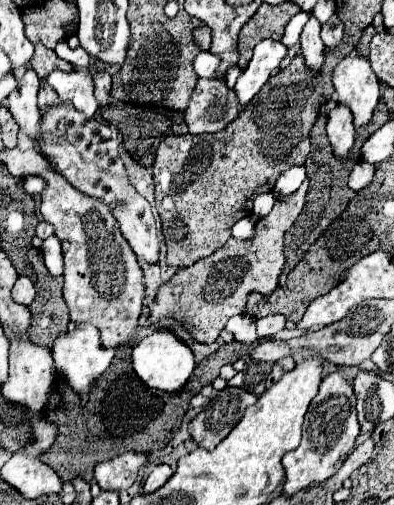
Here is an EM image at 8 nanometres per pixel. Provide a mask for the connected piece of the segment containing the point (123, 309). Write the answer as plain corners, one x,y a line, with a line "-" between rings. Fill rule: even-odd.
53,170
41,176
47,180
41,214
45,222
55,226
55,236
63,244
63,298
71,310
71,322
99,328
101,346
105,348
135,346
145,298
143,270
131,246
125,242
111,208
79,192
67,178

